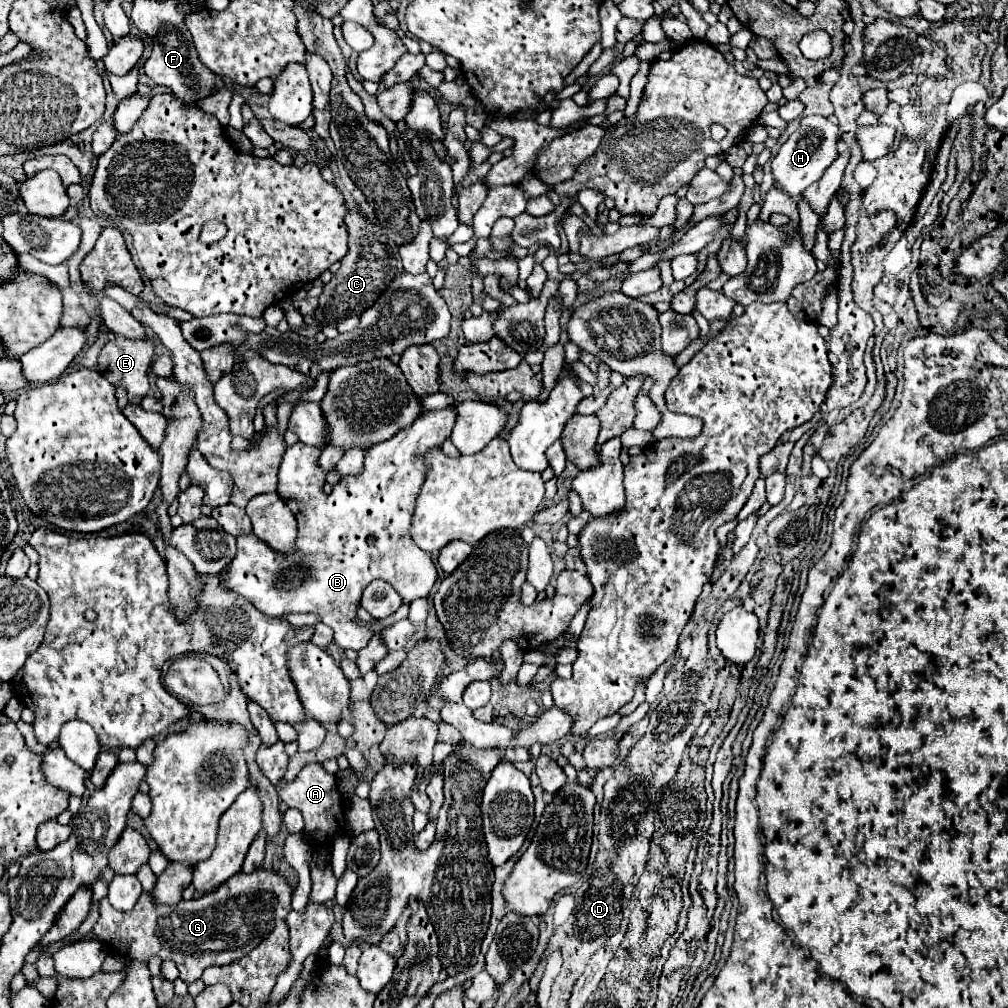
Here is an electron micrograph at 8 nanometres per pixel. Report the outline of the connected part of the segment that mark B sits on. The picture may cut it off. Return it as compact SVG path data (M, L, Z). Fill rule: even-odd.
M454 407L424 411L408 429L370 447L362 475L342 479L342 483L334 485L330 495L322 490L327 472L318 465L321 450L304 443L288 447L278 471L278 487L284 503L298 515L296 553L282 555L258 541L256 535L242 535L238 537L236 557L222 573L222 587L244 597L268 617L314 613L322 623L334 629L334 641L342 649L360 651L366 647L372 633L366 627L354 625L354 617L368 583L386 579L400 593L402 601L410 605L418 597L428 597L436 581L436 567L430 553L410 541L408 529L426 475L424 455L450 437L454 423ZM368 521L384 521L384 525L366 525L366 531L362 531L362 523ZM318 531L322 531L320 541Z

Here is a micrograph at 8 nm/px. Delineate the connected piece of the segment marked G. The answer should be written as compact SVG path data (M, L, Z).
M264 869L254 871L254 873L240 871L240 875L230 877L216 891L210 891L210 893L206 893L198 899L190 899L190 901L182 899L176 907L174 905L154 905L150 895L142 893L132 911L122 913L122 911L116 911L110 905L110 901L104 897L100 901L100 919L92 933L96 935L98 941L102 941L108 949L112 947L112 951L122 957L128 955L130 959L148 961L152 955L160 955L162 959L174 959L174 963L180 971L180 979L184 979L186 983L192 983L192 981L200 979L200 975L206 967L228 965L228 963L248 955L272 931L276 921L286 919L286 915L292 909L290 897L292 897L292 889L278 873L264 871Z

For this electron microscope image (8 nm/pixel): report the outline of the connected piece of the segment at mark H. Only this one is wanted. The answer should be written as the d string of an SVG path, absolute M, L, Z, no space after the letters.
M802 117L800 127L788 137L788 141L780 147L778 155L772 159L772 177L776 187L796 201L804 193L804 189L818 181L824 175L824 171L832 165L832 161L838 157L838 139L838 127L830 123L826 117Z

